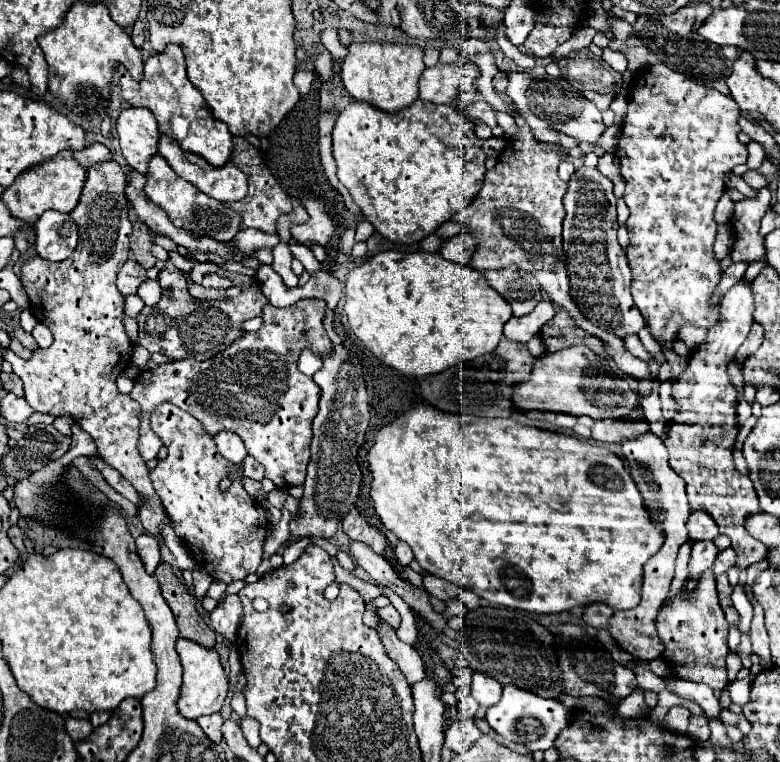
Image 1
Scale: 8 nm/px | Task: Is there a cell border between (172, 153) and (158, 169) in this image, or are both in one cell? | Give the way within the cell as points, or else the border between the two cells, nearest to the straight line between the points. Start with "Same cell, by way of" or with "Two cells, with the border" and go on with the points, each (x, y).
Two cells, with the border (158, 154), (167, 161), (171, 169), (181, 179), (186, 179), (189, 183), (195, 185), (199, 191), (209, 195), (209, 197), (214, 197), (224, 202)

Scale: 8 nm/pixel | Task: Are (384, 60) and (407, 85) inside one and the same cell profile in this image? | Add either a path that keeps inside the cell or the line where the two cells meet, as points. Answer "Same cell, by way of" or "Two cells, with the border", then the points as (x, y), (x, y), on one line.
Same cell, by way of (394, 76), (397, 90)

